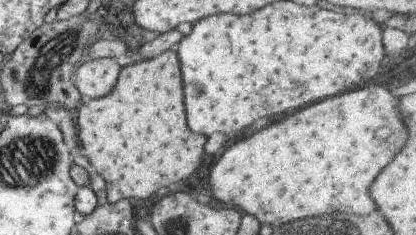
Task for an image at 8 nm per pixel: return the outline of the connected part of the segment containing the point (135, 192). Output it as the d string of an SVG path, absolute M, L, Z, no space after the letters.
M166 51L162 53L160 57L154 57L154 59L140 60L130 67L122 67L118 73L118 81L114 85L114 89L104 95L104 97L90 98L87 103L83 103L78 107L76 111L76 129L75 134L80 140L81 154L86 153L86 159L88 163L98 171L98 175L104 179L104 197L108 203L116 203L122 199L146 199L148 195L152 195L156 189L162 189L162 187L168 187L172 183L178 183L178 181L184 181L200 163L202 159L202 145L204 145L204 135L196 135L196 133L190 133L186 123L184 123L184 103L182 103L182 89L180 89L180 69L178 69L178 59L176 59L176 53L172 51Z

